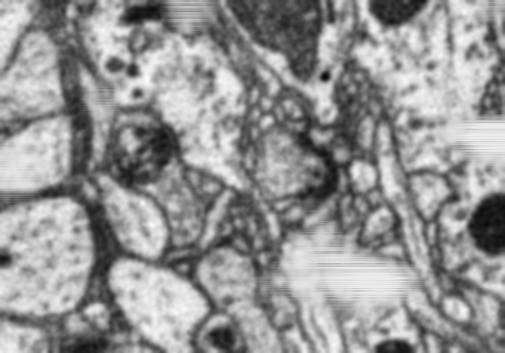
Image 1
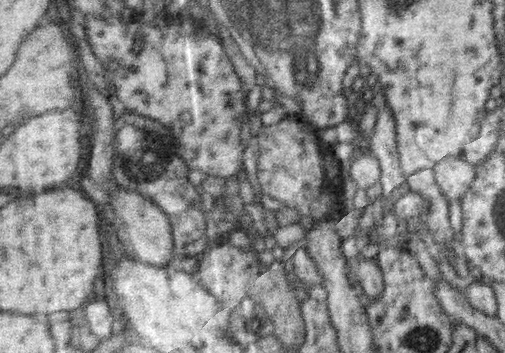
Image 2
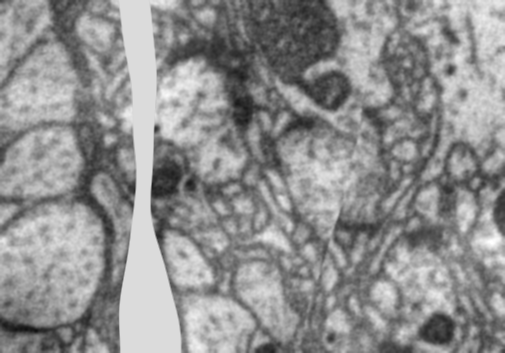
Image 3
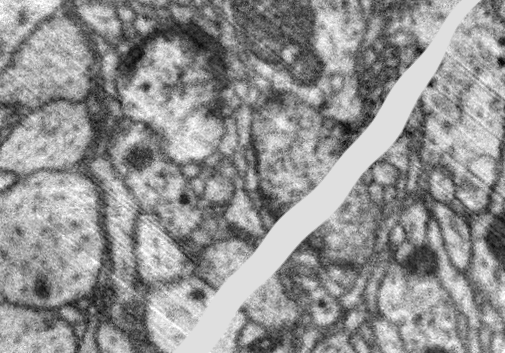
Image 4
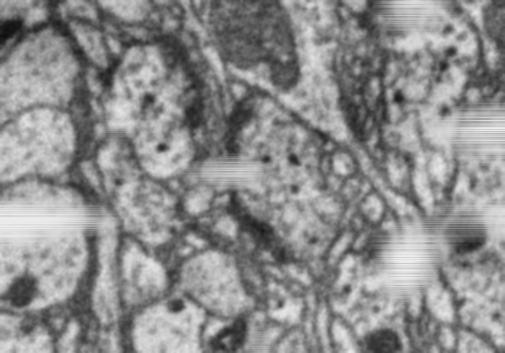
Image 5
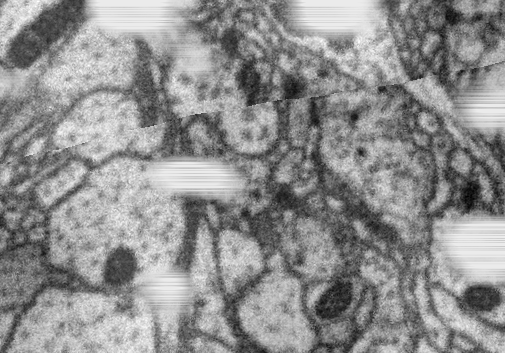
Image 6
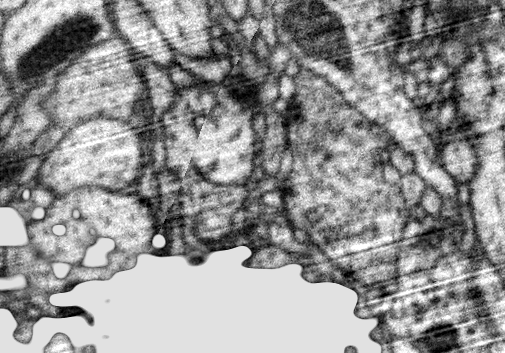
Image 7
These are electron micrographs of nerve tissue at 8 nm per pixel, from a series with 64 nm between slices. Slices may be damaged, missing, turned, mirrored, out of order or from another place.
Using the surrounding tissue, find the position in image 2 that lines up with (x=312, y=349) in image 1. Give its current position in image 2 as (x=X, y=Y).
(x=335, y=335)

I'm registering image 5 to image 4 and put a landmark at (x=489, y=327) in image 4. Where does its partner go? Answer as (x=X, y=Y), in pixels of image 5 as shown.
(x=432, y=312)

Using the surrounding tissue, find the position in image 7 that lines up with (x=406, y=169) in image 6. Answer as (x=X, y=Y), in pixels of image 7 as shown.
(x=374, y=209)

